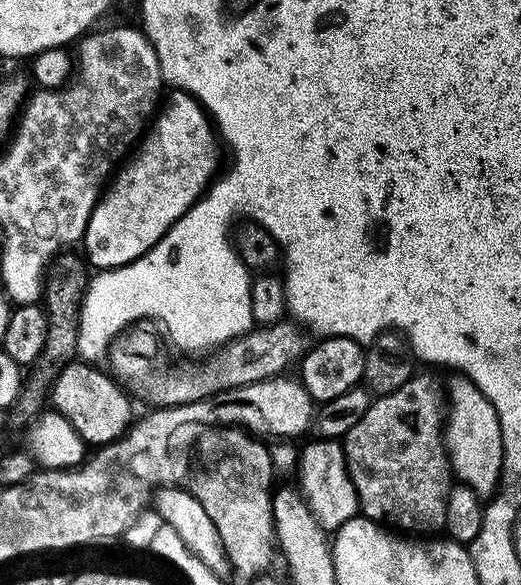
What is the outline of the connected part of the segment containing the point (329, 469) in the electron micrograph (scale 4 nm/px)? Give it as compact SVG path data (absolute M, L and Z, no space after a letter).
M317 440L301 451L298 460L299 487L309 502L316 519L325 531L335 532L351 518L361 513L360 496L349 469L348 455L343 445L336 440Z

